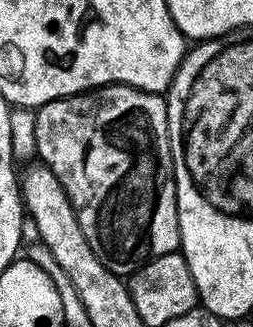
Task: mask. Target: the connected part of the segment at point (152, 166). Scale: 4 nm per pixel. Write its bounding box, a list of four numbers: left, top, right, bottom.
[34,84,180,275]

